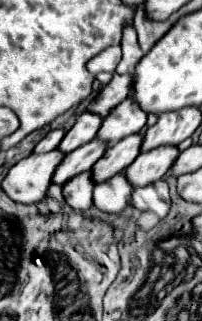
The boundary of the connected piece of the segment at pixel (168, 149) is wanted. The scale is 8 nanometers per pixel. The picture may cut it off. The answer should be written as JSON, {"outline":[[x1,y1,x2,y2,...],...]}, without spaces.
{"outline":[[159,146,155,150,141,152,139,158,135,158,133,164,129,164,129,168,125,170,125,178,129,178,129,184,133,188,157,182,169,172,177,156,179,156,177,146]]}

